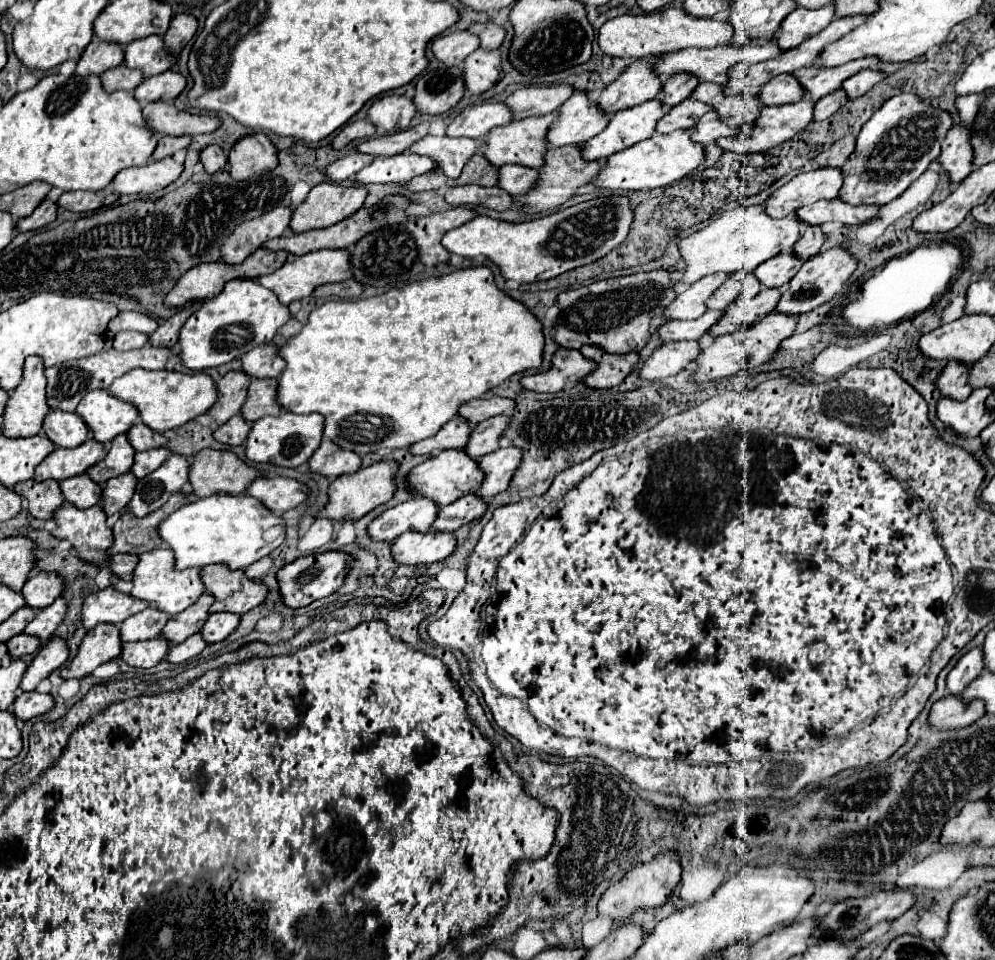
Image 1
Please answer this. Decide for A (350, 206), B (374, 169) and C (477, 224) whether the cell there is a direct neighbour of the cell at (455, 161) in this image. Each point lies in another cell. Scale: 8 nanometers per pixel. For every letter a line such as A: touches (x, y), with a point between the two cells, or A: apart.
A: apart
B: touches (425, 156)
C: apart

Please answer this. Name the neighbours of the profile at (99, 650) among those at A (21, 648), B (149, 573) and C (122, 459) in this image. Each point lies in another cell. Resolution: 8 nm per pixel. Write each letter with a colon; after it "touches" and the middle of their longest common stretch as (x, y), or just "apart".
A: apart
B: apart
C: apart

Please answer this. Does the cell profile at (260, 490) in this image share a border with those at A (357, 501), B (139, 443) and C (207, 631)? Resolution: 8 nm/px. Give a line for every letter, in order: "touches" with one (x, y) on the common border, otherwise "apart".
A: apart
B: apart
C: apart

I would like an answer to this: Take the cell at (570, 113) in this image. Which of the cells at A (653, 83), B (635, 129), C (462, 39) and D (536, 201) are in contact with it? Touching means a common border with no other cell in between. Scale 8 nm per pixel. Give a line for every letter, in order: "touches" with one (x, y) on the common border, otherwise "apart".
A: touches (601, 108)
B: touches (601, 131)
C: apart
D: touches (567, 144)

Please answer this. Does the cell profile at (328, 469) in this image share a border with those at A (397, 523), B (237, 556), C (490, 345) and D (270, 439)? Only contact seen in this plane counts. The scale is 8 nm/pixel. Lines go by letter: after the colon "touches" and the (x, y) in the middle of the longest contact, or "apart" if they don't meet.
A: apart
B: apart
C: touches (342, 446)
D: touches (316, 450)

